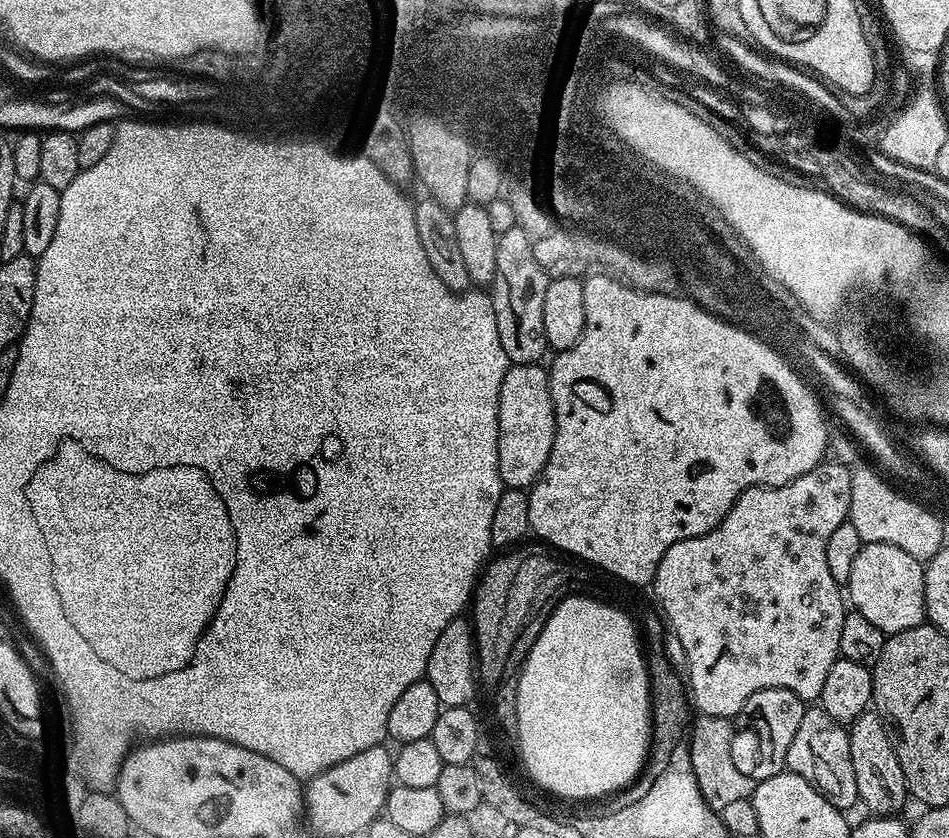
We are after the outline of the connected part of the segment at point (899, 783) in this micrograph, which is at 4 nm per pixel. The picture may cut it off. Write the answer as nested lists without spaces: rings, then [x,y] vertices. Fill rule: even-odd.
[[[869,710],[852,721],[848,728],[850,738],[850,758],[854,762],[854,778],[858,782],[859,803],[869,808],[869,813],[890,816],[899,813],[904,799],[909,799],[908,783],[898,762],[895,743],[883,716]]]

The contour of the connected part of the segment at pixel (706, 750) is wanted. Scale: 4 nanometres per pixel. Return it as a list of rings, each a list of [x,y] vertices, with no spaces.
[[[727,716],[695,717],[690,728],[690,763],[694,766],[694,778],[698,778],[698,790],[702,790],[702,798],[706,798],[708,805],[720,813],[731,806],[733,802],[749,799],[754,787],[754,780],[736,765],[736,756],[732,753],[732,724]]]

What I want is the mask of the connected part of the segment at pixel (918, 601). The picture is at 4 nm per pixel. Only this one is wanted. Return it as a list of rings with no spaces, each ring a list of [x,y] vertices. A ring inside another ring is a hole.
[[[864,544],[850,566],[846,596],[851,607],[885,634],[910,630],[925,623],[924,564],[906,550],[889,544]]]

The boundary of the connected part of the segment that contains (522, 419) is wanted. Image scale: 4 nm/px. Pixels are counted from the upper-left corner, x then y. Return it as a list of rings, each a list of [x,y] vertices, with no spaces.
[[[543,363],[512,364],[498,396],[498,474],[505,488],[531,489],[550,458],[555,433],[548,368]]]

